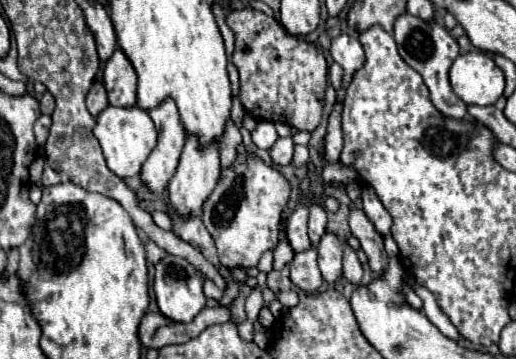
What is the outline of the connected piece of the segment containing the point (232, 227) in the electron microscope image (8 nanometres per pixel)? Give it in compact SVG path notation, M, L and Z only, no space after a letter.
M237 155L237 161L223 171L223 179L203 205L201 221L215 239L221 265L227 269L255 267L263 251L273 249L279 241L281 209L289 201L291 187L275 169L267 167L255 155Z

